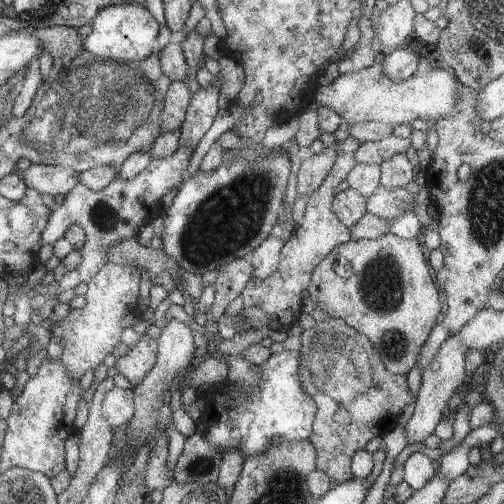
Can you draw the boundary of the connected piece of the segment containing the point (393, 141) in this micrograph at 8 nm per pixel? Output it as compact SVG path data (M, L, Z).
M392 134L388 138L383 138L379 141L362 143L355 152L355 157L358 163L376 163L380 165L384 161L390 160L394 155L405 154L410 145L410 138L403 139Z

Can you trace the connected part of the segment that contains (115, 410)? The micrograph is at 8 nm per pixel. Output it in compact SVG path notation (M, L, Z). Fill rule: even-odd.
M115 386L104 397L102 412L114 430L124 427L135 413L133 391Z

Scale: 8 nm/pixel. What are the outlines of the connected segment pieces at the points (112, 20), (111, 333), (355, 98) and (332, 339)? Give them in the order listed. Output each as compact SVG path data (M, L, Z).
M134 3L112 5L97 12L92 22L92 32L84 39L84 46L90 56L105 61L117 63L144 61L154 50L158 30L160 30L158 22L146 8L140 8Z
M108 263L87 284L86 304L80 309L71 309L69 315L59 320L54 335L62 338L64 349L60 355L68 374L80 380L86 370L94 370L106 356L112 354L120 342L123 330L120 320L127 314L137 313L141 270L136 267Z
M384 52L376 54L375 58L372 66L340 75L328 86L317 85L312 98L316 106L334 110L347 124L376 121L391 126L410 124L418 118L436 120L447 117L452 112L461 82L449 68L440 66L433 74L412 76L395 83L383 75L381 61L384 59Z
M328 317L316 323L314 328L301 334L299 377L307 391L318 406L310 440L317 454L317 468L326 471L332 479L333 487L354 476L351 458L360 448L364 448L372 438L384 437L398 424L404 406L415 400L408 389L407 375L393 375L385 366L383 359L364 334L347 325L344 319Z

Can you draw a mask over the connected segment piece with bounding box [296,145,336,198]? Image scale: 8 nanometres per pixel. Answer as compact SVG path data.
M336 145L325 147L322 153L312 155L300 166L297 175L297 193L302 197L309 197L329 175L336 160Z

